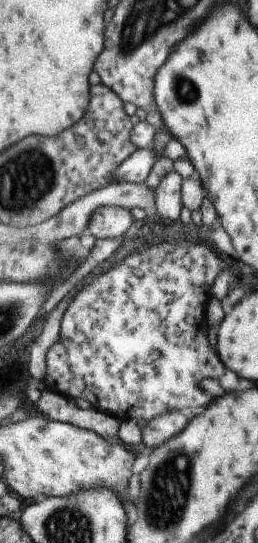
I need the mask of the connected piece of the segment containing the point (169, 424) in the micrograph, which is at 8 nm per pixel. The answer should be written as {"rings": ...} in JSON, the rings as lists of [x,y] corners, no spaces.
{"rings":[[[165,412],[146,421],[140,429],[141,442],[145,447],[156,448],[165,440],[177,435],[186,426],[187,417],[179,412]]]}

